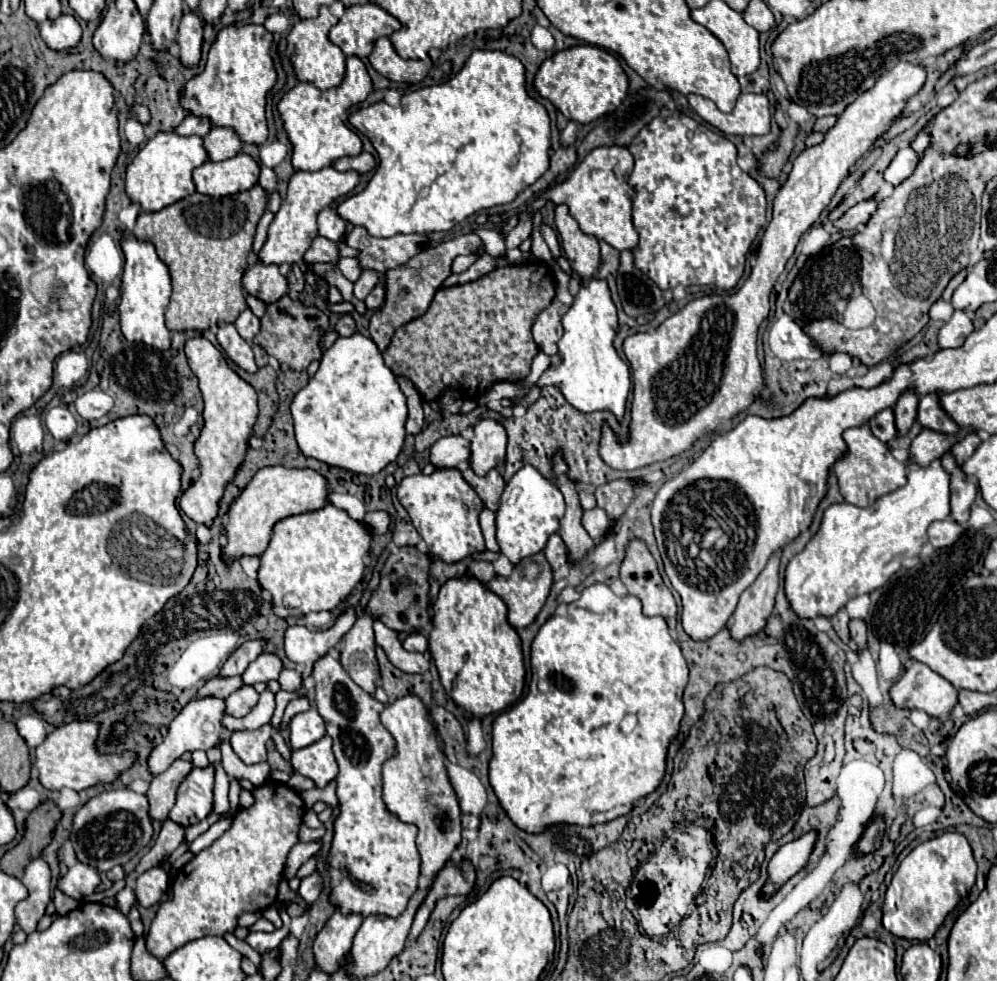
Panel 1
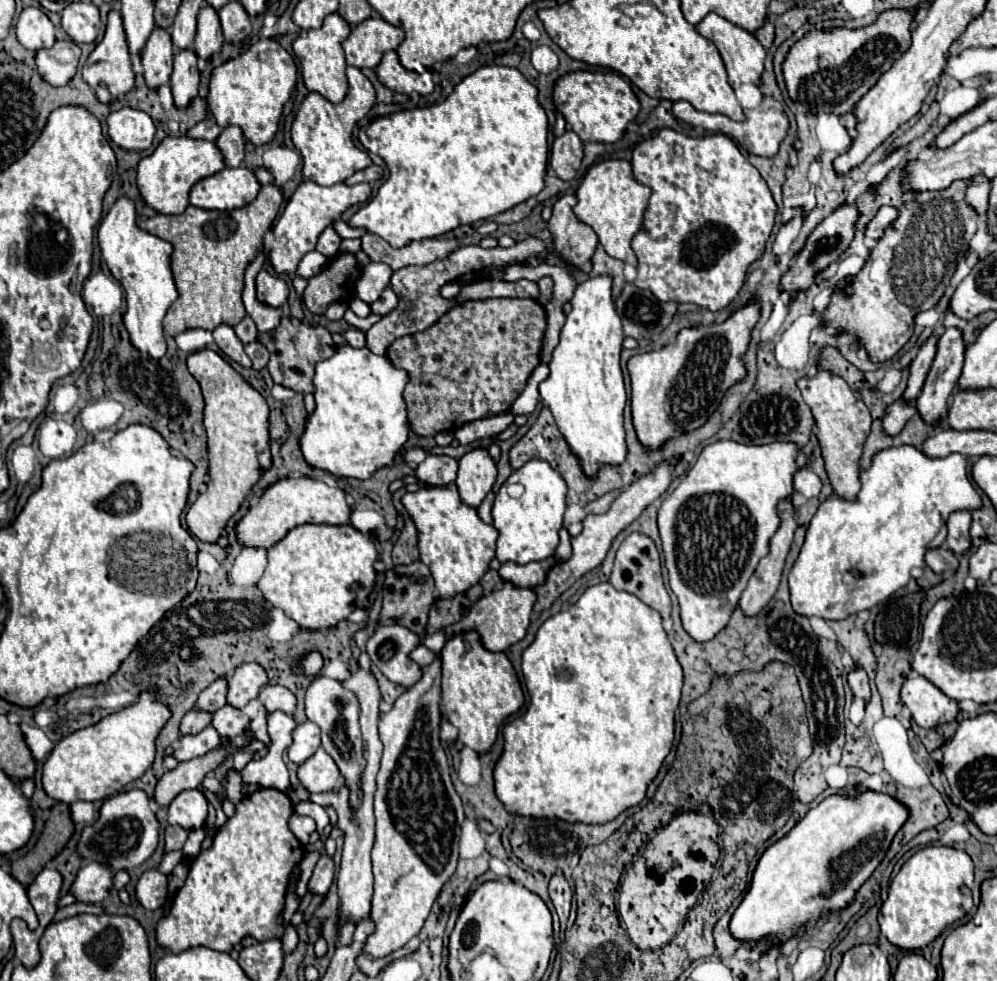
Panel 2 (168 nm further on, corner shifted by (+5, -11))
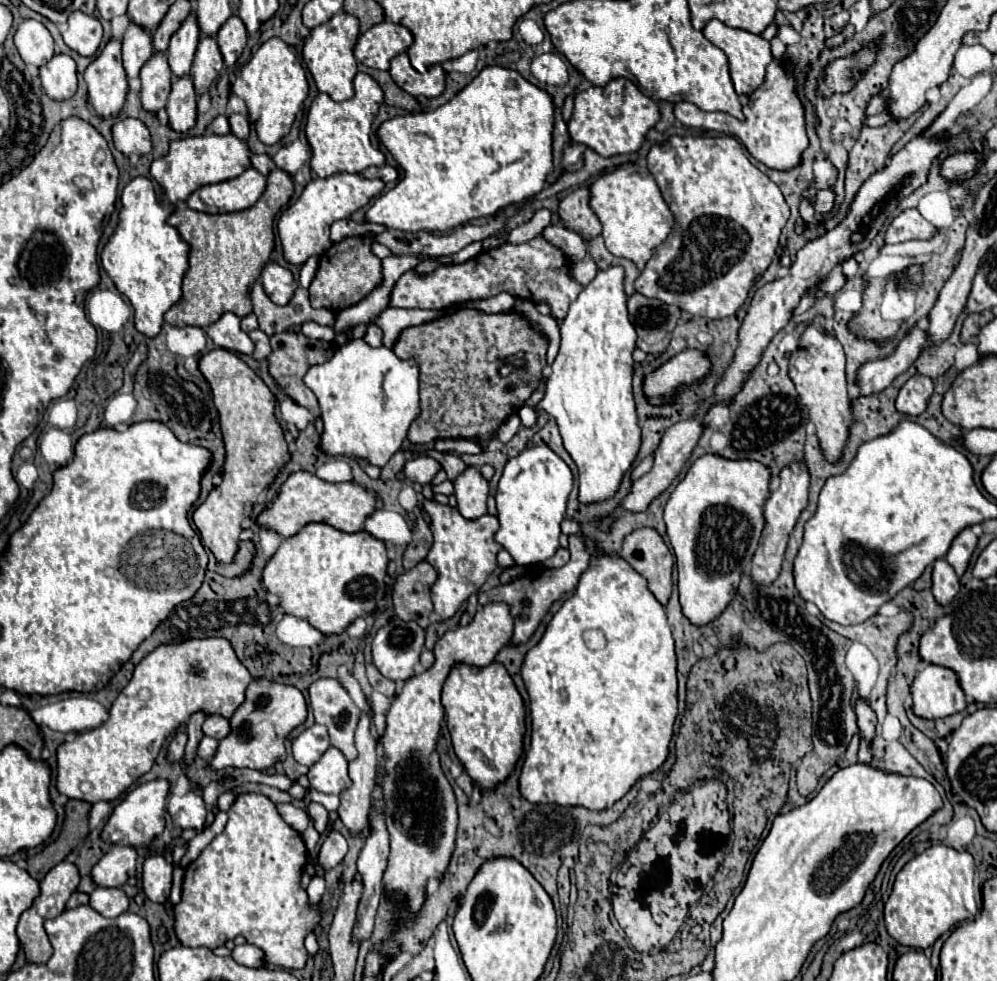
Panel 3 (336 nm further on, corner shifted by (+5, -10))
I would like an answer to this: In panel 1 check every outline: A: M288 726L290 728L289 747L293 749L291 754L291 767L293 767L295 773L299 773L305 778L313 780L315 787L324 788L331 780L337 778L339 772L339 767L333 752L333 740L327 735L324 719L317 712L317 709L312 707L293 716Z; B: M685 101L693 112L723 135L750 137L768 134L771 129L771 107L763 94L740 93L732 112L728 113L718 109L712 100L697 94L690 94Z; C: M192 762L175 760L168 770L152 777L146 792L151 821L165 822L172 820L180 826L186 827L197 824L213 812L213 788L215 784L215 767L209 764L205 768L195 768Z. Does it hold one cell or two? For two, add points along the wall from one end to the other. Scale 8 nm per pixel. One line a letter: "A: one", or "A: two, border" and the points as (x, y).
A: two, border (326, 735), (308, 745), (293, 750)
B: one
C: two, border (192, 766), (177, 786), (174, 794), (174, 804), (167, 816), (169, 818)

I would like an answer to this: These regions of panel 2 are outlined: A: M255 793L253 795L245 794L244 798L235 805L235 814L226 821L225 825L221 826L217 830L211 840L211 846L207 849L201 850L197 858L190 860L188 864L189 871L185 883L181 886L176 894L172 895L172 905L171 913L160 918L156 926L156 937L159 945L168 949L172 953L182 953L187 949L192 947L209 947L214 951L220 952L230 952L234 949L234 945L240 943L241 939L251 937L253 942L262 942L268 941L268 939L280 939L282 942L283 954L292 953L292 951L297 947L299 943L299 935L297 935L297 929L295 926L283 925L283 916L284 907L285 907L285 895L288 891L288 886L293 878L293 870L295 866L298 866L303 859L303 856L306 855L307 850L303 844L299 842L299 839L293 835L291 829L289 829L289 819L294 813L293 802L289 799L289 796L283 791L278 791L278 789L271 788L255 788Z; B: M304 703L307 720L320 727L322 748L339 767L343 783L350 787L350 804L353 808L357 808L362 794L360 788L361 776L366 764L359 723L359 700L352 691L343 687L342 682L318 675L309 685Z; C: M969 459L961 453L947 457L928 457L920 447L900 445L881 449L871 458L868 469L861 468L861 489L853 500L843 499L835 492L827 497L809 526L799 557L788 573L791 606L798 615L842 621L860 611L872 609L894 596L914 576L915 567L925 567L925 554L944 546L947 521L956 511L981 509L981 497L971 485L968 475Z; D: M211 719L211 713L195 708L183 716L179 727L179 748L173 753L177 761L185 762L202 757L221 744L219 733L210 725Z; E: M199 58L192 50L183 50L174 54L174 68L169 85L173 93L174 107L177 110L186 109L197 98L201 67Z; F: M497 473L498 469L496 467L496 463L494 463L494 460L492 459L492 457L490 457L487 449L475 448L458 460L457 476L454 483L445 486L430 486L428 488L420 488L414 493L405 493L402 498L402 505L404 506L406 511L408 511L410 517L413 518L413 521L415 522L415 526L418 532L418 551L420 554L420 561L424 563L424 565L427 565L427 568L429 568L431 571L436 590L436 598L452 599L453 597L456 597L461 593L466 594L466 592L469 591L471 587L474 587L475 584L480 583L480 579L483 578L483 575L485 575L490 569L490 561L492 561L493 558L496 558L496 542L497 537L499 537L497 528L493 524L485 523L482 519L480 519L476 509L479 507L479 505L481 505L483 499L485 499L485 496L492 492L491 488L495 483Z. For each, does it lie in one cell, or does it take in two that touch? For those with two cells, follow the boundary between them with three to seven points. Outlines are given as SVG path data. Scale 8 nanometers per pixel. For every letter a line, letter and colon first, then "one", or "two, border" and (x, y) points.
A: one
B: one
C: one
D: two, border (209, 724), (199, 732), (180, 736)
E: one
F: two, border (454, 483), (459, 497), (475, 509)

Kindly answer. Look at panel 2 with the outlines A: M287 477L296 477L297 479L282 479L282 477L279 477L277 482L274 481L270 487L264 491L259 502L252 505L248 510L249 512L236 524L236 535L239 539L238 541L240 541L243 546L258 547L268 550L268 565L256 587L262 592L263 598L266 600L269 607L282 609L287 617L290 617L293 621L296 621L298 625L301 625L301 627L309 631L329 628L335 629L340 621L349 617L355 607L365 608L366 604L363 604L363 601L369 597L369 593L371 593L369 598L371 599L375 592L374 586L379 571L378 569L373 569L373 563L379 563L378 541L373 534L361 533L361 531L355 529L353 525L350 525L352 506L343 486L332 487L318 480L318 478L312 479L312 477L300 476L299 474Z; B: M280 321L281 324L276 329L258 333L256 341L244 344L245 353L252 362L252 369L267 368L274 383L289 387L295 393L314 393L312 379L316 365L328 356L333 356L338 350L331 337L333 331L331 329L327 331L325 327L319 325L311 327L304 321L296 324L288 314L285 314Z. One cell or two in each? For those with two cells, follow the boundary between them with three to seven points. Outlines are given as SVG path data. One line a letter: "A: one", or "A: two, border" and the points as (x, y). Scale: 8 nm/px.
A: two, border (349, 524), (312, 522), (299, 524), (291, 528), (267, 549)
B: two, border (257, 340), (266, 348), (269, 354), (266, 367)

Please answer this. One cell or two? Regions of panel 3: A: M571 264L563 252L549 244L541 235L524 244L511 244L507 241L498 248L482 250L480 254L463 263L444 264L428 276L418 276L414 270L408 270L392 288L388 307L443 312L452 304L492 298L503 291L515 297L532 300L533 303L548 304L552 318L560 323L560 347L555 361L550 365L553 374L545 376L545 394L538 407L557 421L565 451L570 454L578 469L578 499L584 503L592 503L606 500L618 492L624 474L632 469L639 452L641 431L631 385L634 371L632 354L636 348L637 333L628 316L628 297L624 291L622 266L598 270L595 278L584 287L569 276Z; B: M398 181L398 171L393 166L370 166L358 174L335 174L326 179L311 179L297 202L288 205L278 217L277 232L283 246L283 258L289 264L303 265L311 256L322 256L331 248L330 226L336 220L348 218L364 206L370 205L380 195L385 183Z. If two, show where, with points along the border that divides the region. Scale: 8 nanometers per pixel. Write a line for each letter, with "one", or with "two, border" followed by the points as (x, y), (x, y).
A: two, border (584, 287), (571, 302), (567, 313), (559, 322)
B: two, border (357, 175), (365, 178), (377, 178), (384, 183)

